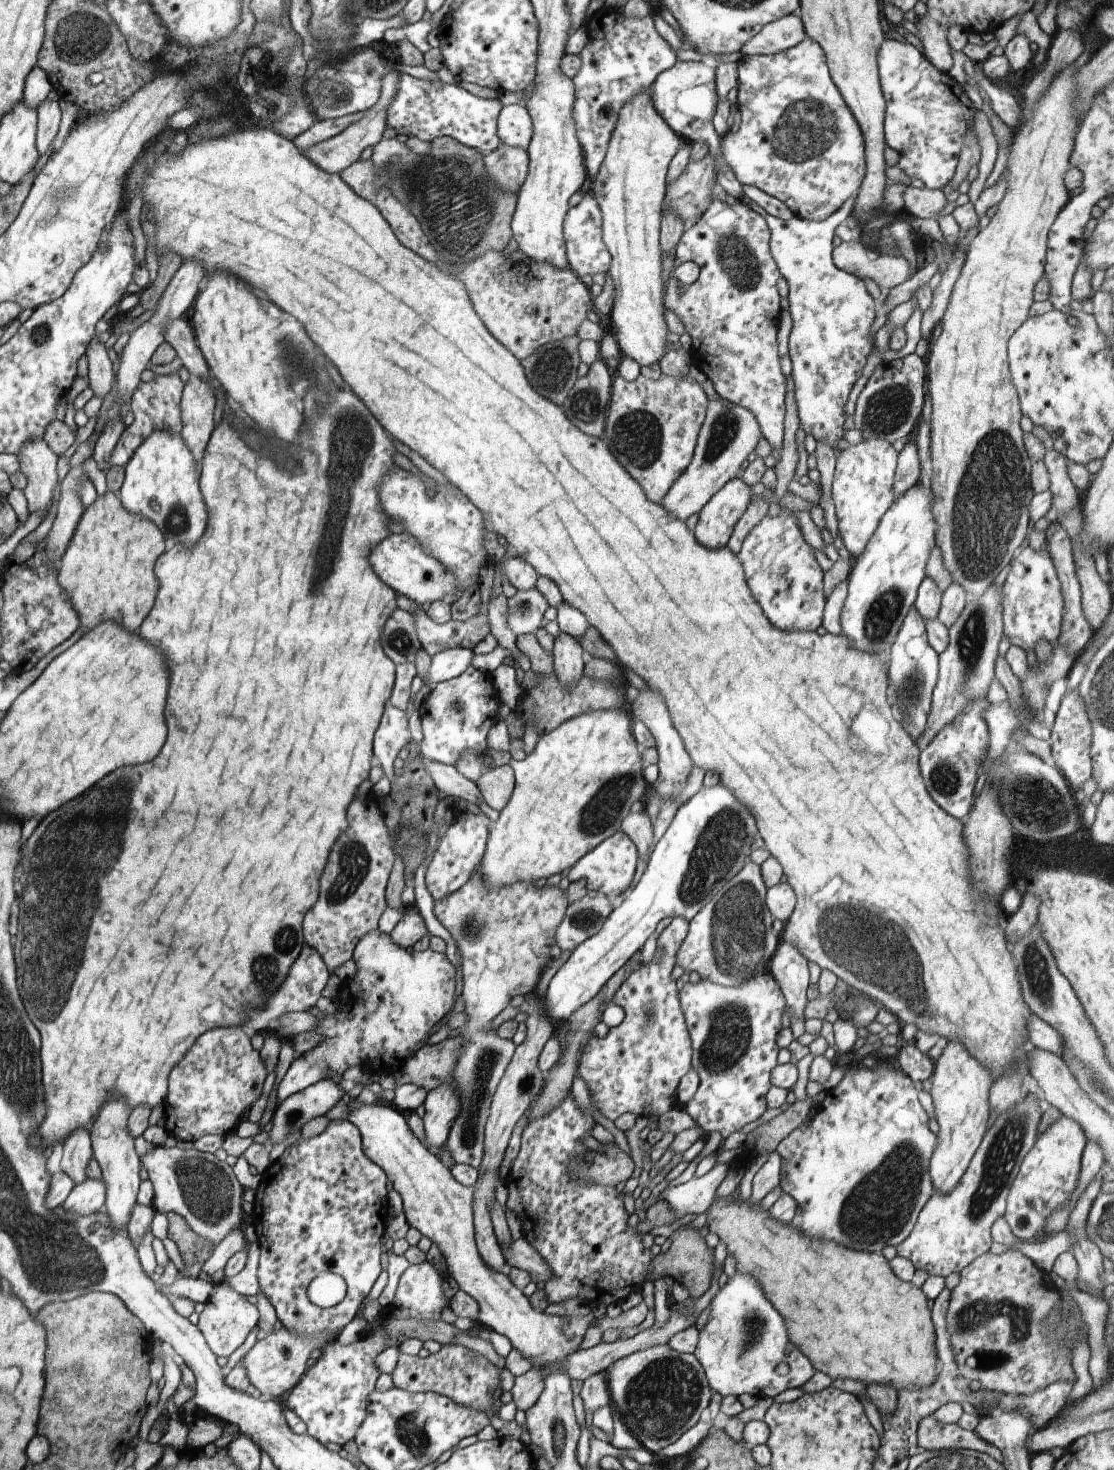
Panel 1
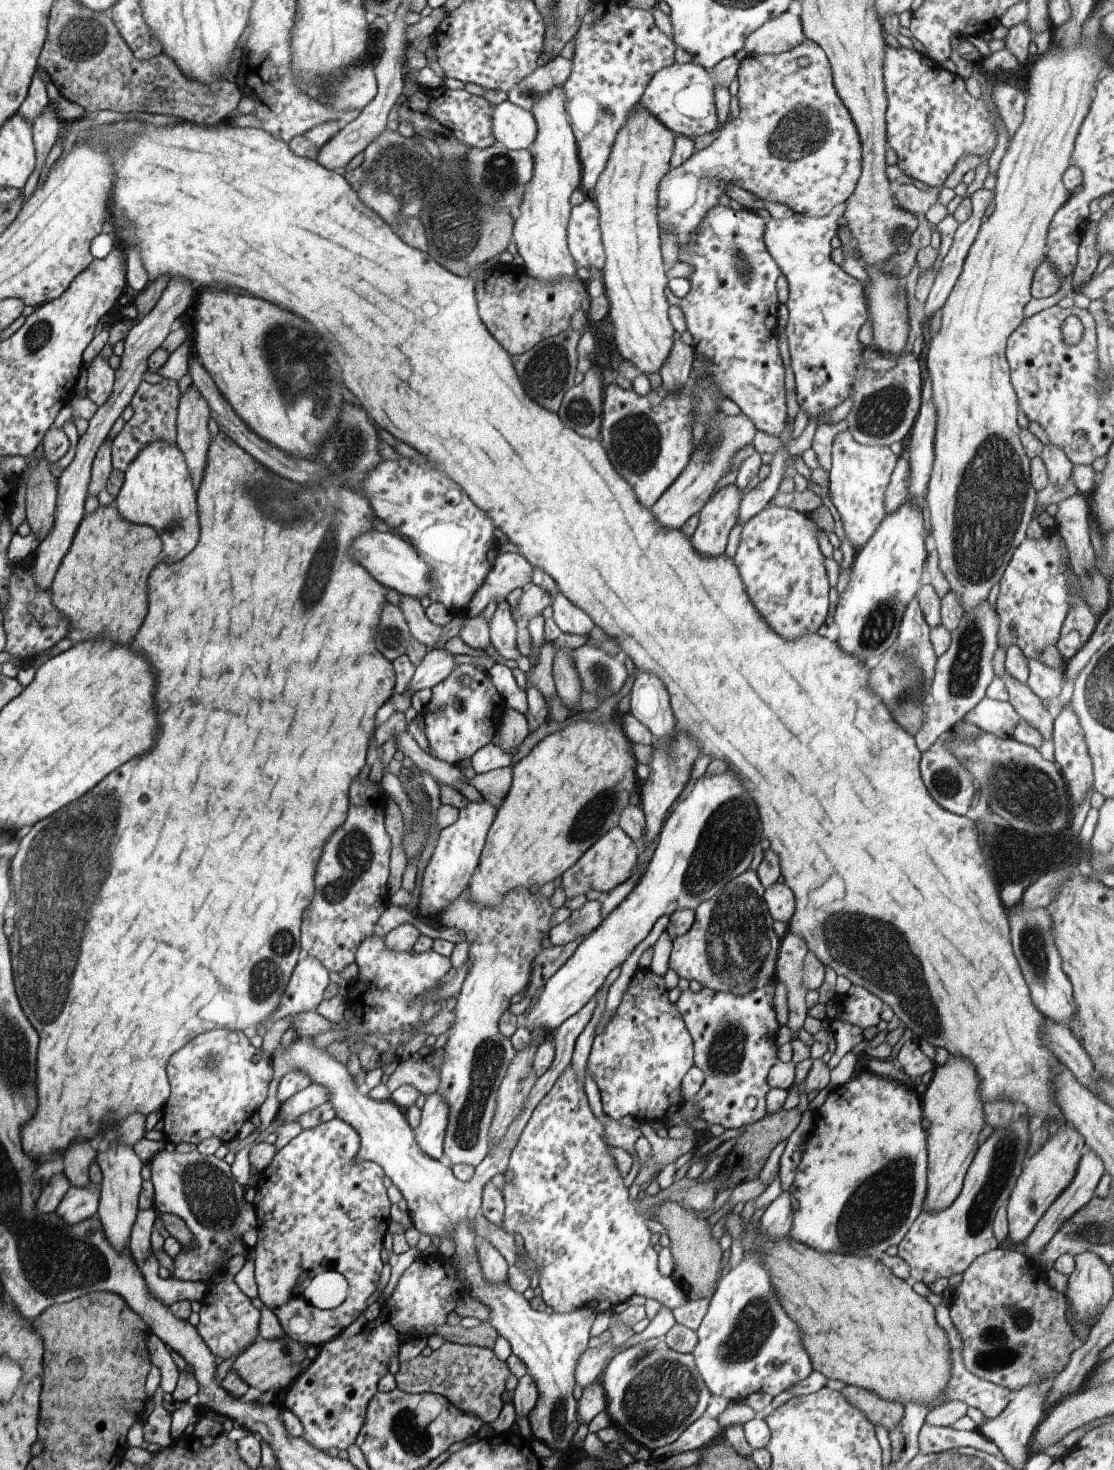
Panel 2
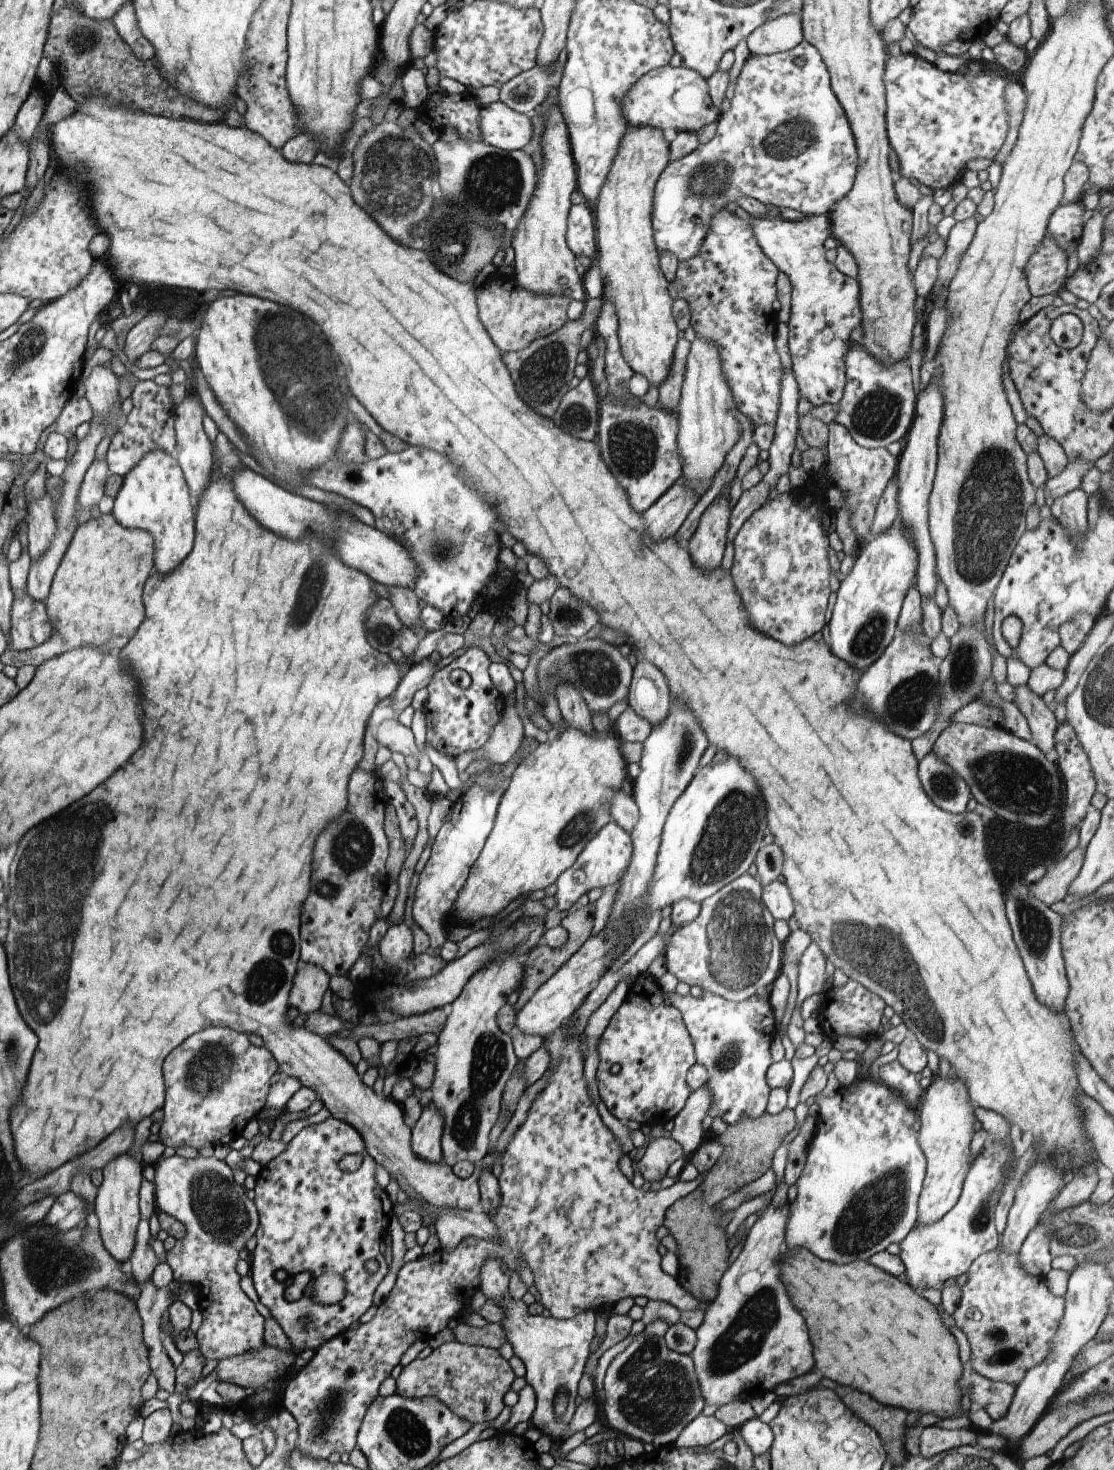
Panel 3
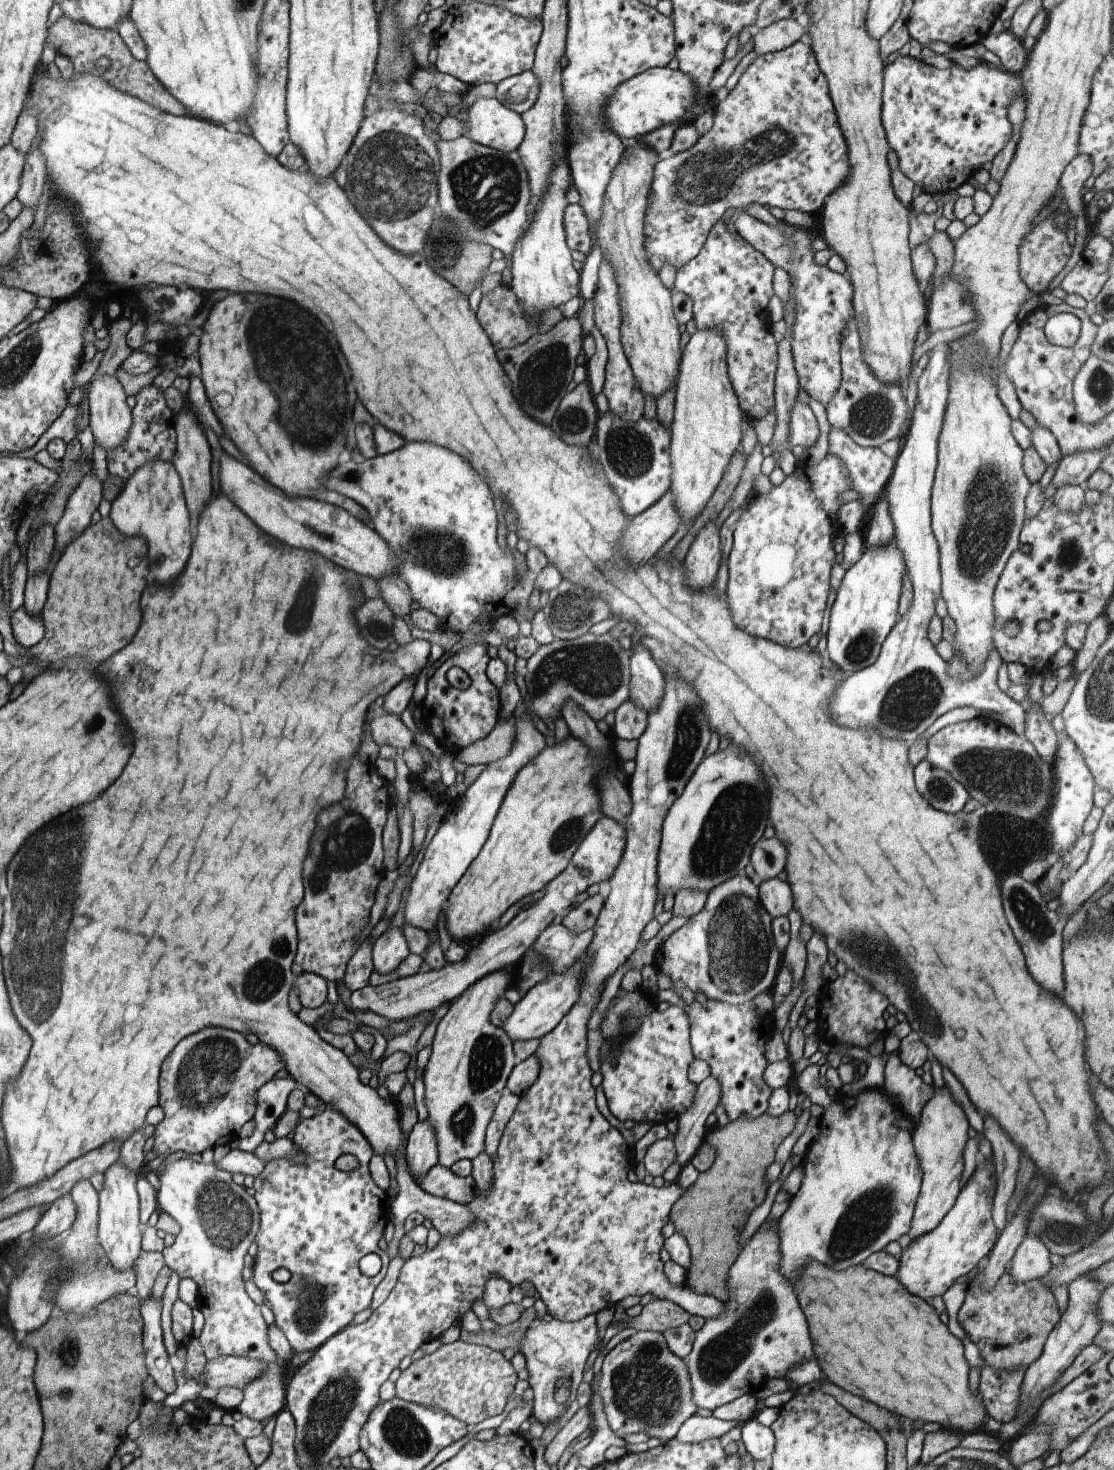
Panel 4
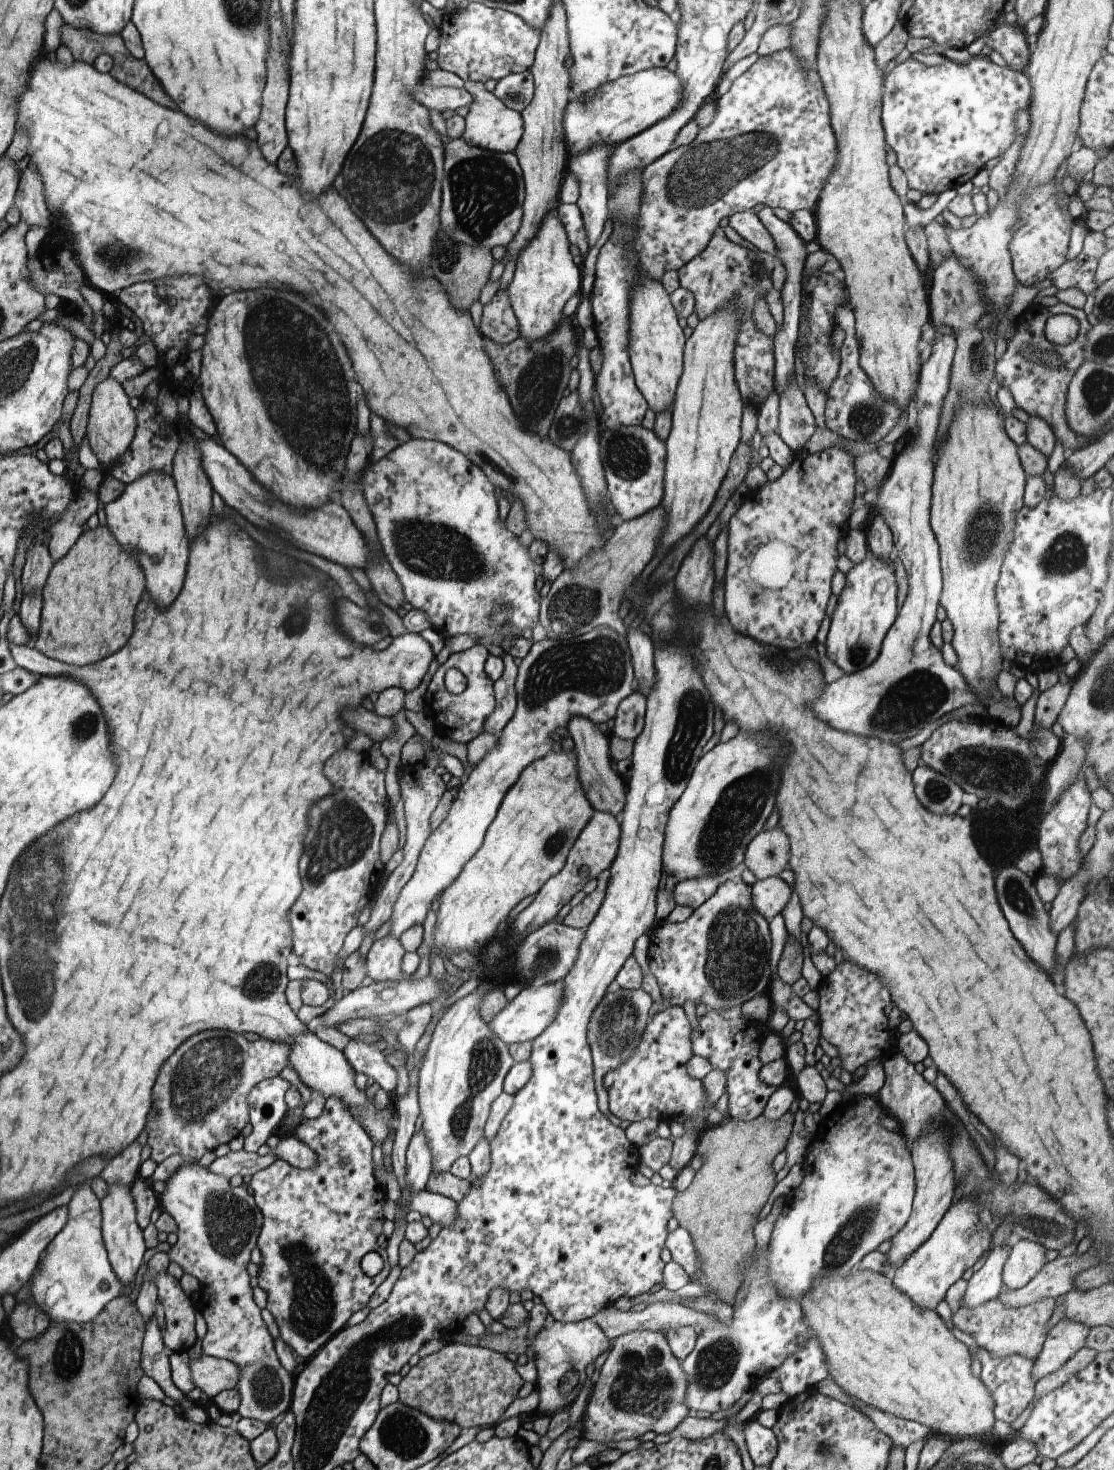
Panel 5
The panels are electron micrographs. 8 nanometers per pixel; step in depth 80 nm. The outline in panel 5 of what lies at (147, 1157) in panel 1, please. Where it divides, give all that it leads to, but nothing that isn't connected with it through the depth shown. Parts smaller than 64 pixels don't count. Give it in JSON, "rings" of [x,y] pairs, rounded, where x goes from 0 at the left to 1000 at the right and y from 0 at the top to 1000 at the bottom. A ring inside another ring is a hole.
{"rings":[[[166,790],[149,803],[144,821],[155,827],[160,835],[159,844],[149,852],[152,858],[158,859],[165,866],[174,868],[179,872],[177,888],[186,901],[185,908],[180,911],[182,921],[207,925],[218,931],[212,944],[216,950],[213,961],[217,964],[242,970],[248,963],[260,958],[264,937],[250,926],[247,919],[250,910],[241,907],[242,902],[239,902],[239,897],[235,897],[236,890],[231,888],[226,882],[228,875],[224,872],[223,859],[228,859],[228,850],[232,850],[237,827],[231,816],[224,810],[221,810],[222,807],[220,805],[209,807],[206,801],[192,799],[178,790]]]}

